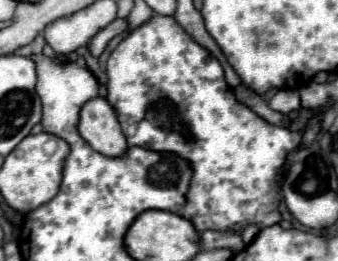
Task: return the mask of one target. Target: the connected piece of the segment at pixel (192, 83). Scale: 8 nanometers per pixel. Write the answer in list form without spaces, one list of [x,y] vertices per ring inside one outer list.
[[[153,16],[151,20],[147,20],[145,24],[141,24],[139,28],[135,28],[109,56],[107,60],[107,78],[109,78],[109,84],[107,84],[107,100],[111,102],[111,106],[115,108],[118,120],[121,125],[122,132],[131,146],[143,146],[143,148],[151,148],[151,150],[167,150],[167,152],[175,152],[179,154],[181,158],[189,160],[193,164],[193,178],[191,178],[191,186],[189,186],[189,192],[187,192],[187,204],[183,206],[183,210],[179,212],[181,216],[185,216],[187,220],[191,220],[195,224],[195,228],[199,232],[203,230],[243,230],[245,226],[249,224],[257,224],[259,228],[265,228],[265,226],[273,226],[281,220],[281,214],[277,210],[277,204],[281,200],[281,196],[277,194],[277,188],[275,188],[275,176],[277,176],[277,170],[285,164],[285,158],[291,150],[295,150],[299,146],[299,140],[301,140],[301,132],[295,134],[287,128],[281,128],[281,126],[275,126],[267,124],[261,116],[257,116],[251,108],[247,108],[245,104],[237,102],[233,90],[227,86],[225,78],[223,78],[223,68],[221,64],[217,62],[217,58],[213,58],[213,54],[209,54],[209,50],[205,50],[203,46],[199,46],[197,42],[193,42],[189,36],[185,36],[185,30],[175,22],[175,18],[171,16]]]

